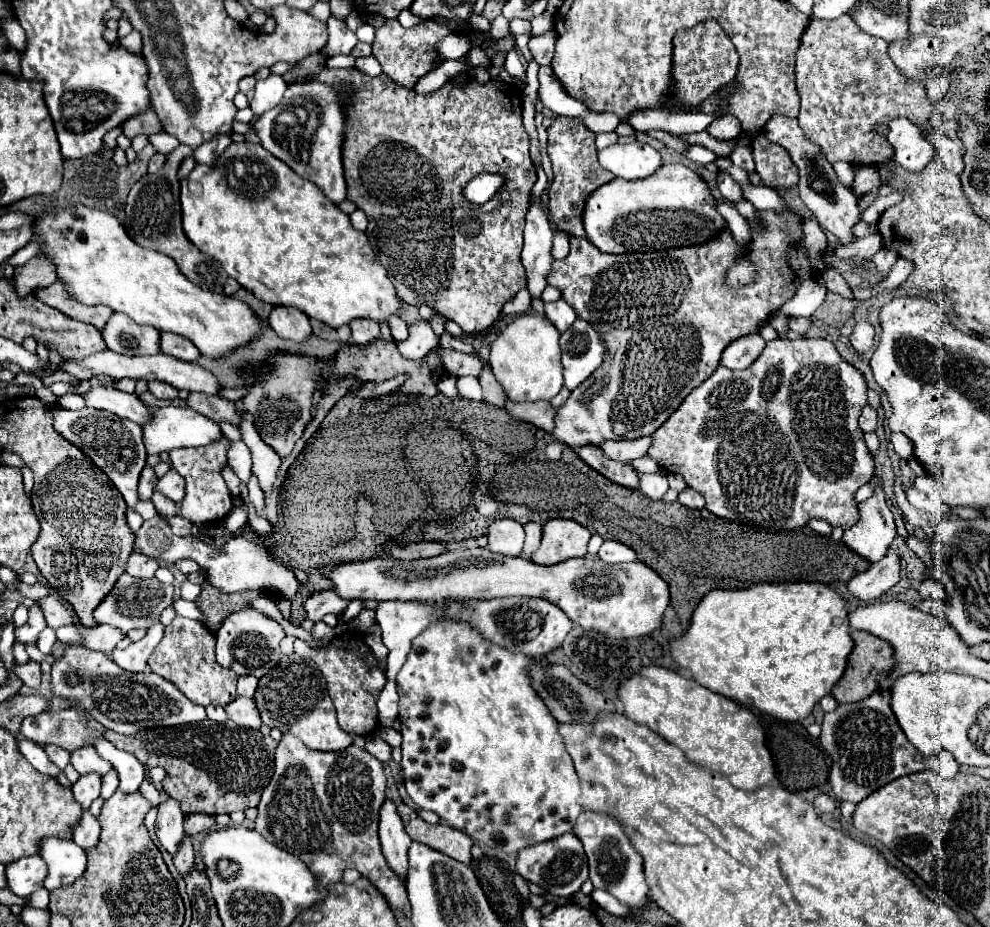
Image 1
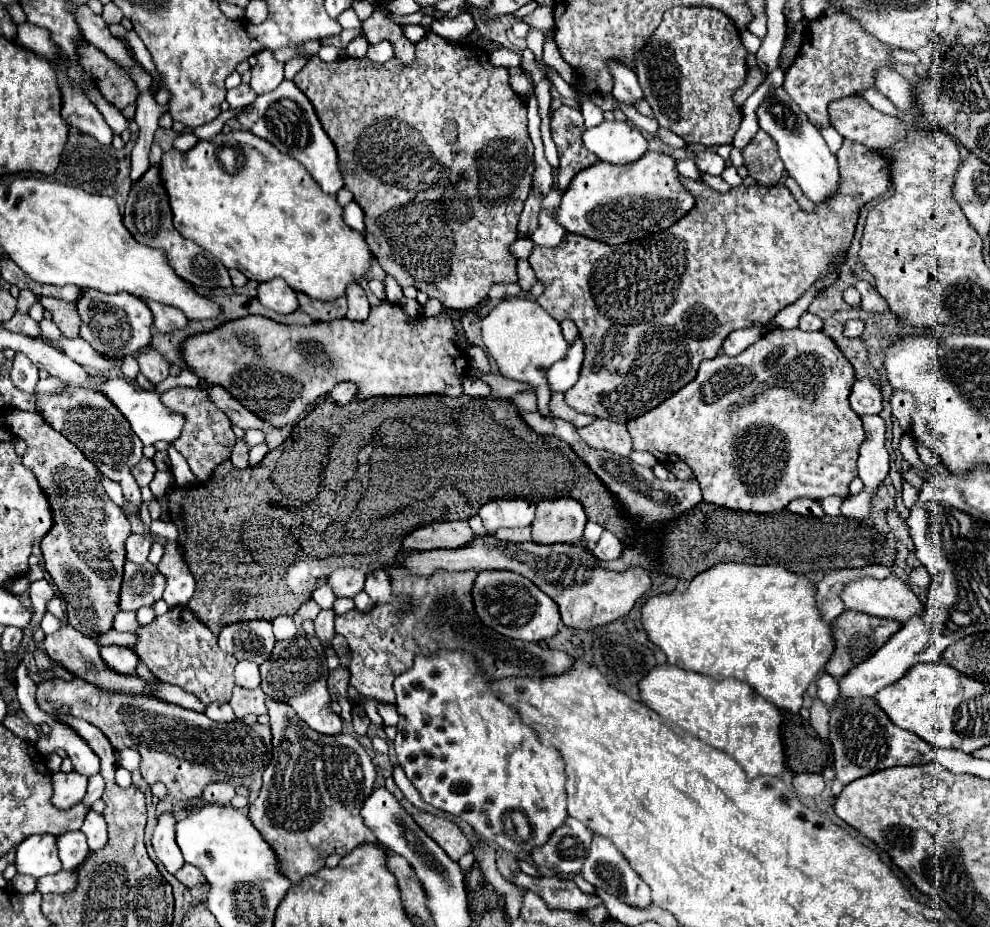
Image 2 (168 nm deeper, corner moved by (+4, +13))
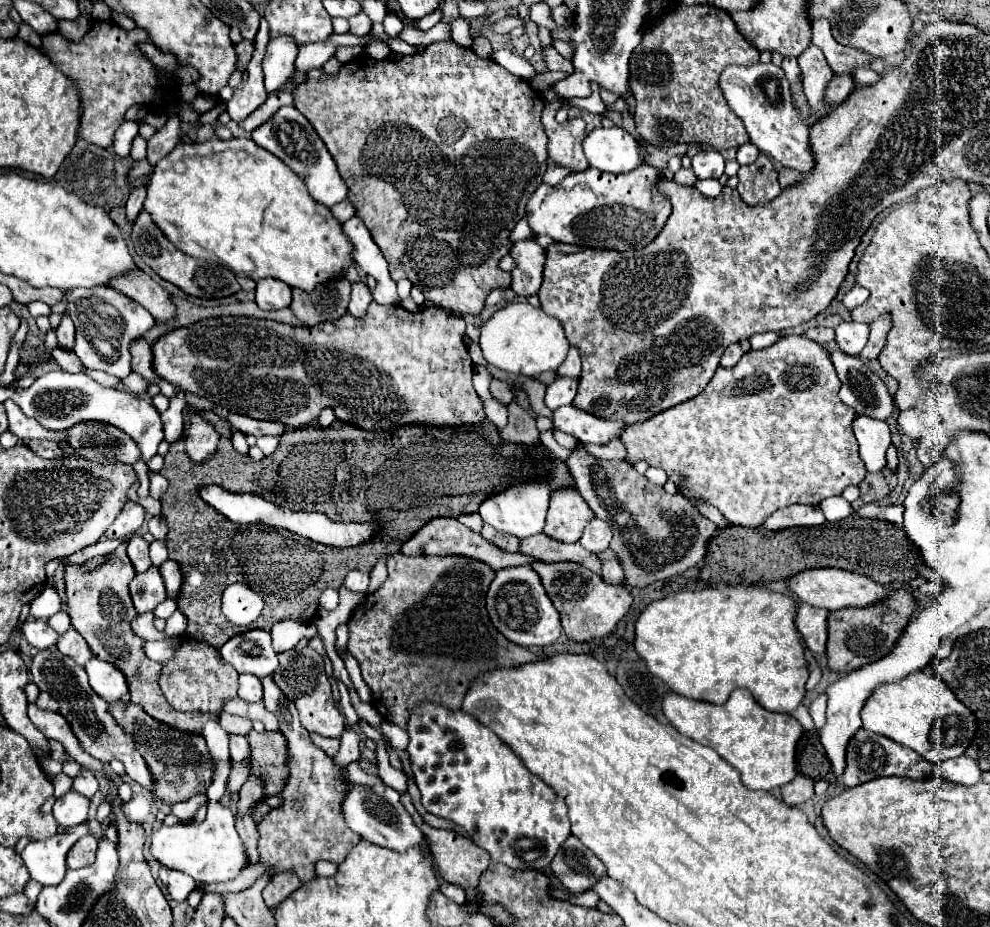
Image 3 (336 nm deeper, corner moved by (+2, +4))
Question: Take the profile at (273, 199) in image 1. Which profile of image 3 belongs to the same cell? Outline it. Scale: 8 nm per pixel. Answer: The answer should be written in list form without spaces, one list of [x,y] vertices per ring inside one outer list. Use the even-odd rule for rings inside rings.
[[[235,137],[231,141],[179,143],[169,155],[157,161],[147,187],[145,209],[179,251],[197,259],[217,261],[233,273],[249,275],[253,281],[273,277],[285,281],[289,287],[311,293],[317,285],[343,277],[353,263],[353,243],[329,207],[317,203],[307,193],[303,179],[295,177],[283,161],[251,139]]]

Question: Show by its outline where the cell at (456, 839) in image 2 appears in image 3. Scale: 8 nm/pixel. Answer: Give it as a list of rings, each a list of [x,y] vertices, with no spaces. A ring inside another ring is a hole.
[[[401,793],[401,803],[403,803],[403,807],[411,813],[415,825],[423,831],[423,835],[425,835],[425,839],[427,839],[427,843],[429,843],[429,849],[431,849],[431,855],[433,855],[433,861],[435,861],[435,867],[437,867],[439,875],[441,875],[445,881],[449,881],[449,883],[461,885],[463,889],[475,887],[475,885],[479,883],[481,873],[489,867],[491,855],[489,855],[485,849],[477,847],[469,837],[463,837],[463,835],[459,835],[459,833],[445,831],[445,829],[435,829],[435,827],[427,825],[427,823],[423,821],[423,817],[417,813],[417,809],[413,807],[409,793]]]

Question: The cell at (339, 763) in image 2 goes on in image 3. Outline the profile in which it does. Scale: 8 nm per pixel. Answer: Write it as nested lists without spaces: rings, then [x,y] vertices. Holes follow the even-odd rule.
[[[271,675],[263,679],[263,689],[265,689],[263,703],[267,711],[271,711],[279,719],[279,731],[285,735],[287,751],[289,751],[289,757],[287,757],[289,775],[283,791],[279,793],[281,805],[273,807],[257,823],[259,861],[251,865],[247,871],[243,871],[235,881],[229,881],[223,885],[203,885],[201,889],[205,889],[207,893],[243,891],[255,885],[255,881],[263,877],[265,871],[269,871],[269,877],[291,871],[303,883],[313,881],[317,877],[315,873],[317,861],[325,859],[339,865],[349,855],[349,851],[361,841],[361,837],[345,825],[345,817],[343,817],[343,799],[345,799],[345,793],[353,787],[351,781],[347,781],[345,777],[345,767],[337,765],[333,757],[329,757],[327,753],[323,753],[323,749],[311,743],[307,729],[303,729],[299,723],[295,705],[287,701],[287,697],[283,697],[279,687],[271,681]]]

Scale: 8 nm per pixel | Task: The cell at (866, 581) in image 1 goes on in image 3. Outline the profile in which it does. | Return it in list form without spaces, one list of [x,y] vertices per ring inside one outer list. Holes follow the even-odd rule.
[[[801,603],[797,609],[797,629],[801,631],[807,647],[815,655],[825,655],[827,643],[827,609],[819,609],[807,603]]]

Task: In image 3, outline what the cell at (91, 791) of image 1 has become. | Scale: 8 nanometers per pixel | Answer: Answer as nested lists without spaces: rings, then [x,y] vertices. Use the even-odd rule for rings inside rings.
[[[69,789],[63,797],[59,797],[53,805],[53,815],[61,827],[73,827],[87,819],[89,799]]]

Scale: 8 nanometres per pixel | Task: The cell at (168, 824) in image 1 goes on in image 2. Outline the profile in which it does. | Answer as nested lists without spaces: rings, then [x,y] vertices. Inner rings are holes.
[[[161,814],[153,832],[153,850],[159,862],[169,874],[175,874],[185,864],[181,850],[175,842],[175,818],[171,814]]]

